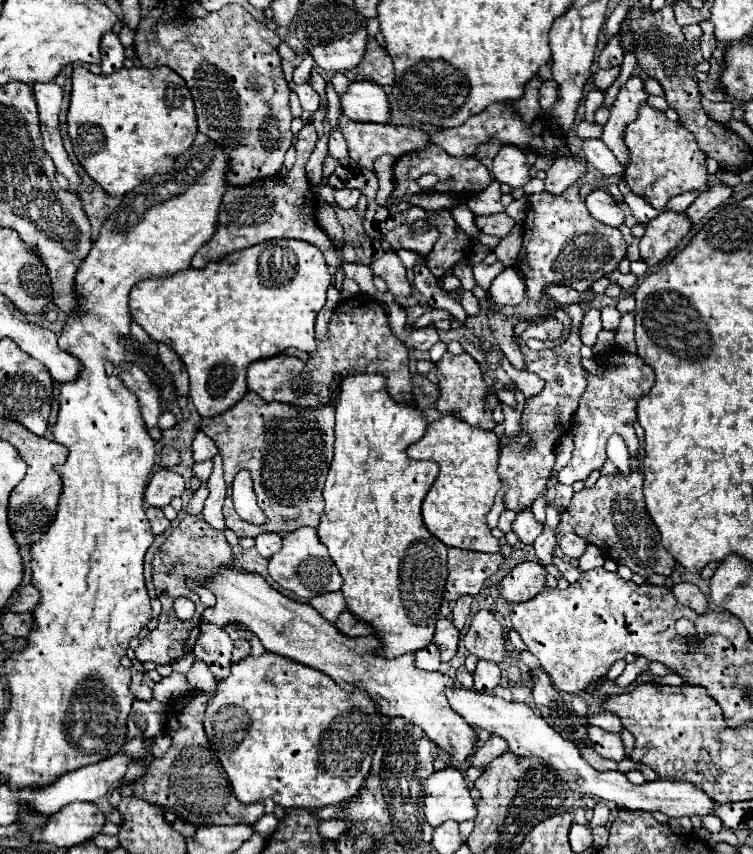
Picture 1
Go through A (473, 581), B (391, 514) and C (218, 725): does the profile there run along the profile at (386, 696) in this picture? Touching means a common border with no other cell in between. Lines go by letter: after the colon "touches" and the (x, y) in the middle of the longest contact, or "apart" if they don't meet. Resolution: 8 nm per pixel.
A: apart
B: touches (385, 657)
C: touches (331, 678)

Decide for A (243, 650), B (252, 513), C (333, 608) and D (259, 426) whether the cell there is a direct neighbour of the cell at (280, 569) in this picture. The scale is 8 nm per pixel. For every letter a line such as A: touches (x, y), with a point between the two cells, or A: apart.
A: apart
B: apart
C: touches (323, 593)
D: touches (299, 527)

